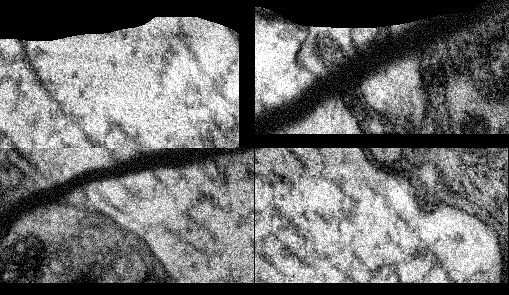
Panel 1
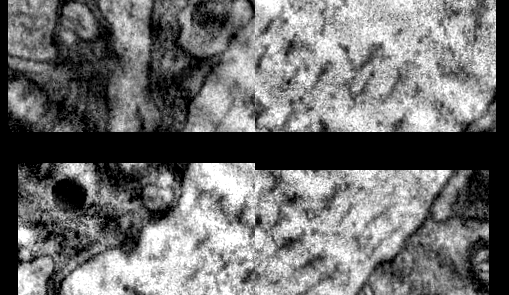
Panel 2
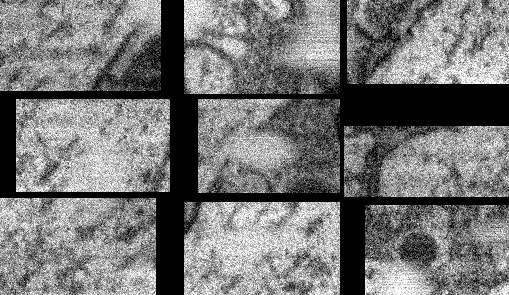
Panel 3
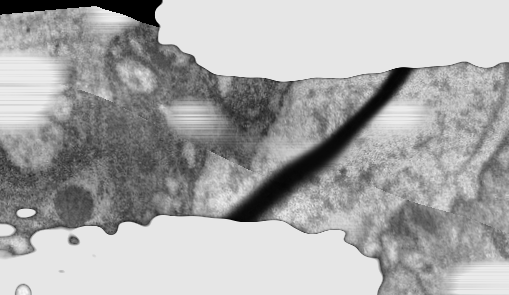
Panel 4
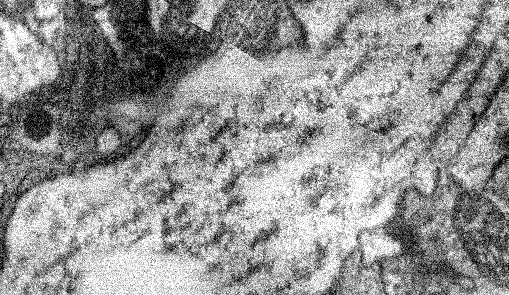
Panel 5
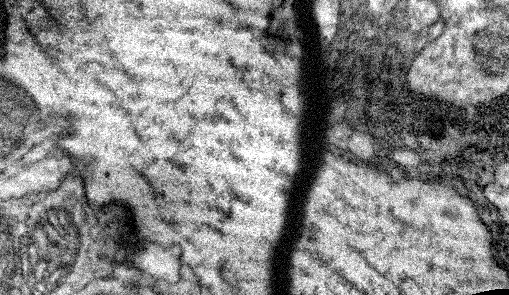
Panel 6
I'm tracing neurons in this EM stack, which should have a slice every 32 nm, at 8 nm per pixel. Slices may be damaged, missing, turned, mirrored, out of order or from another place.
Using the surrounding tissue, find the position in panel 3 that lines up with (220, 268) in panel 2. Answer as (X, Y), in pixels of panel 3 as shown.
(17, 229)

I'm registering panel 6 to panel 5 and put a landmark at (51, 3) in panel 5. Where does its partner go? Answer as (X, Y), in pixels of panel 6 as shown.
(423, 8)

